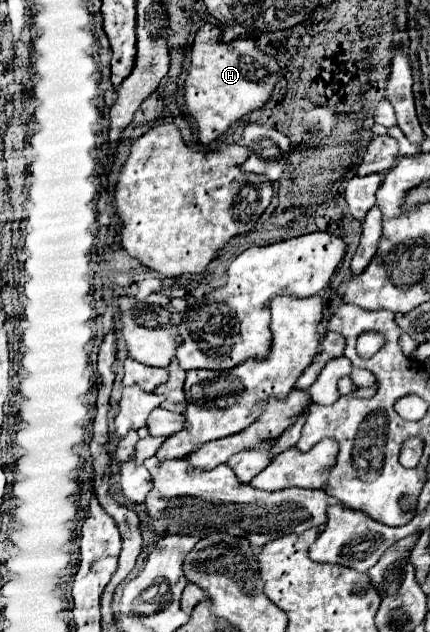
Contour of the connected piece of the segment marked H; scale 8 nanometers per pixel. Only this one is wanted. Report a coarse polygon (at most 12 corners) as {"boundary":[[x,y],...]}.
{"boundary":[[197,31],[185,105],[211,143],[261,109],[277,61]]}

